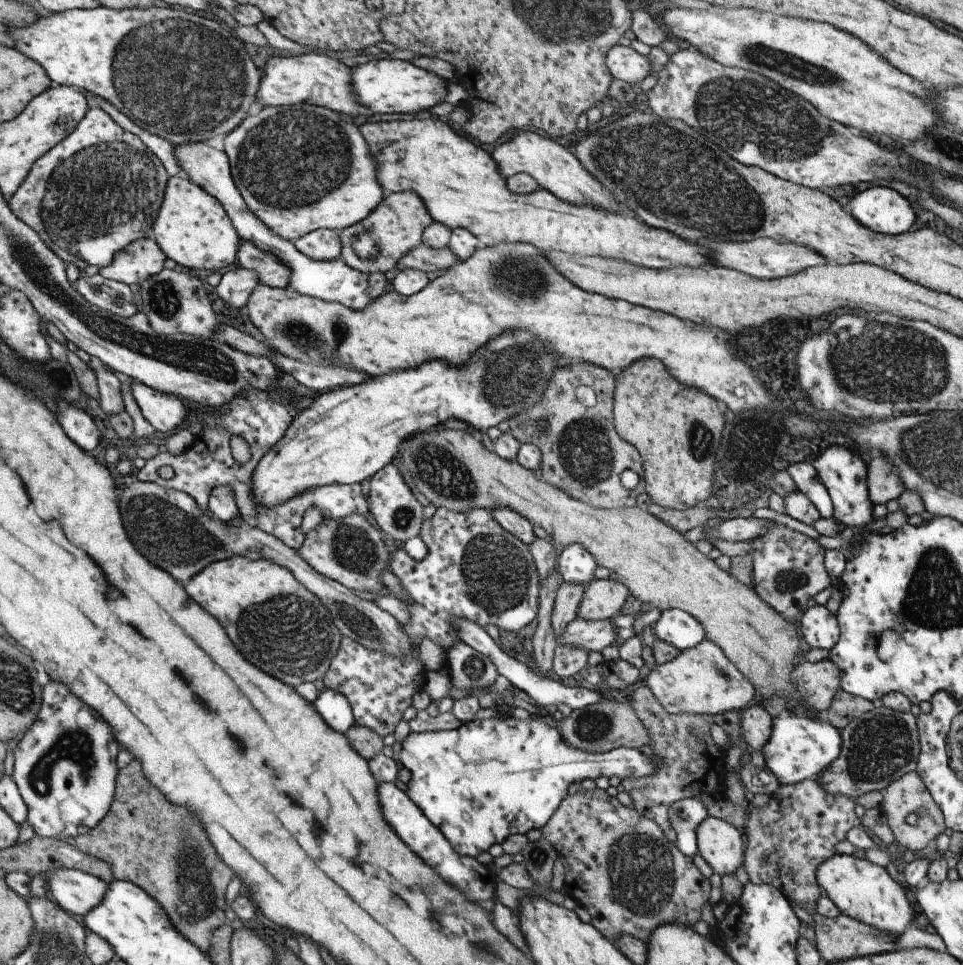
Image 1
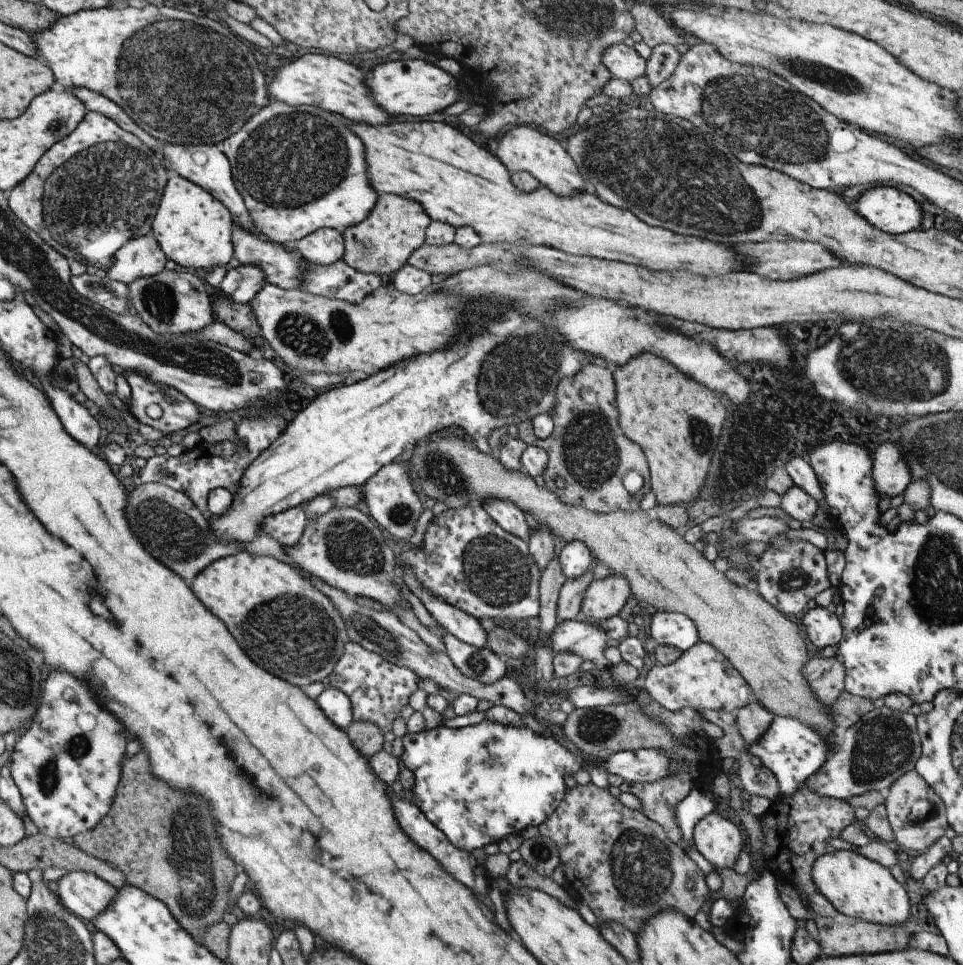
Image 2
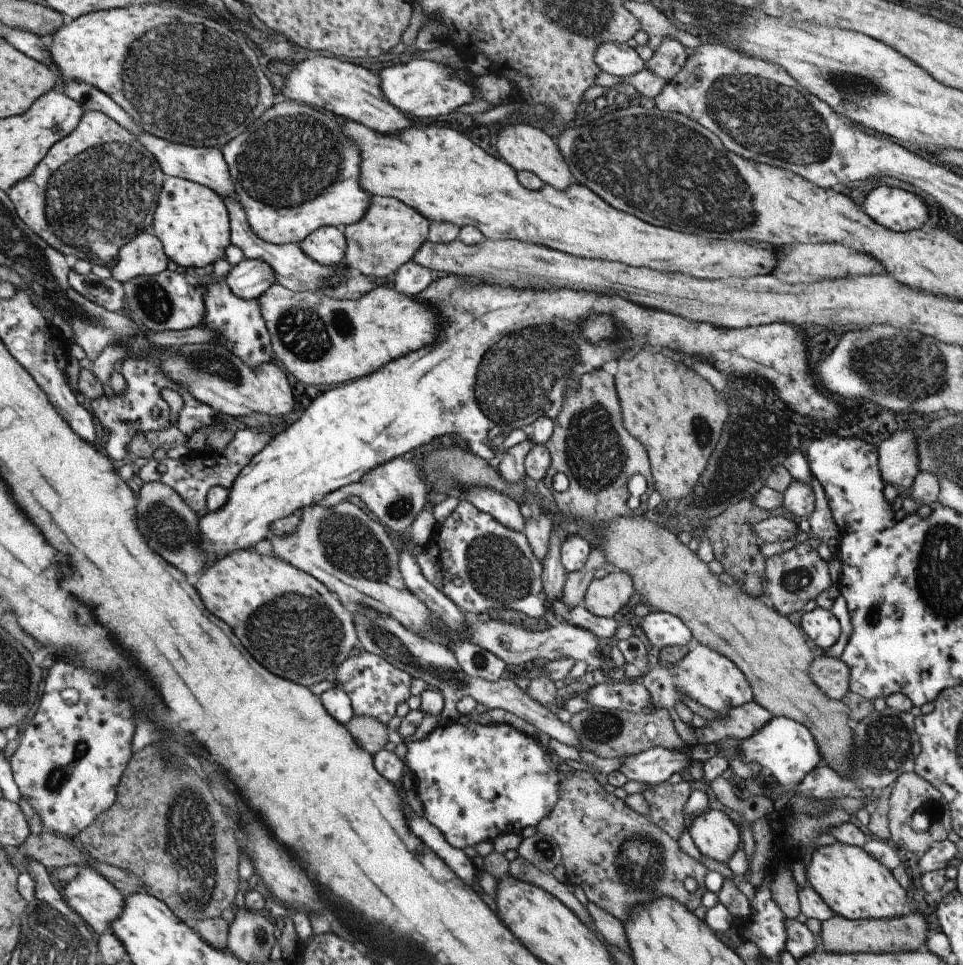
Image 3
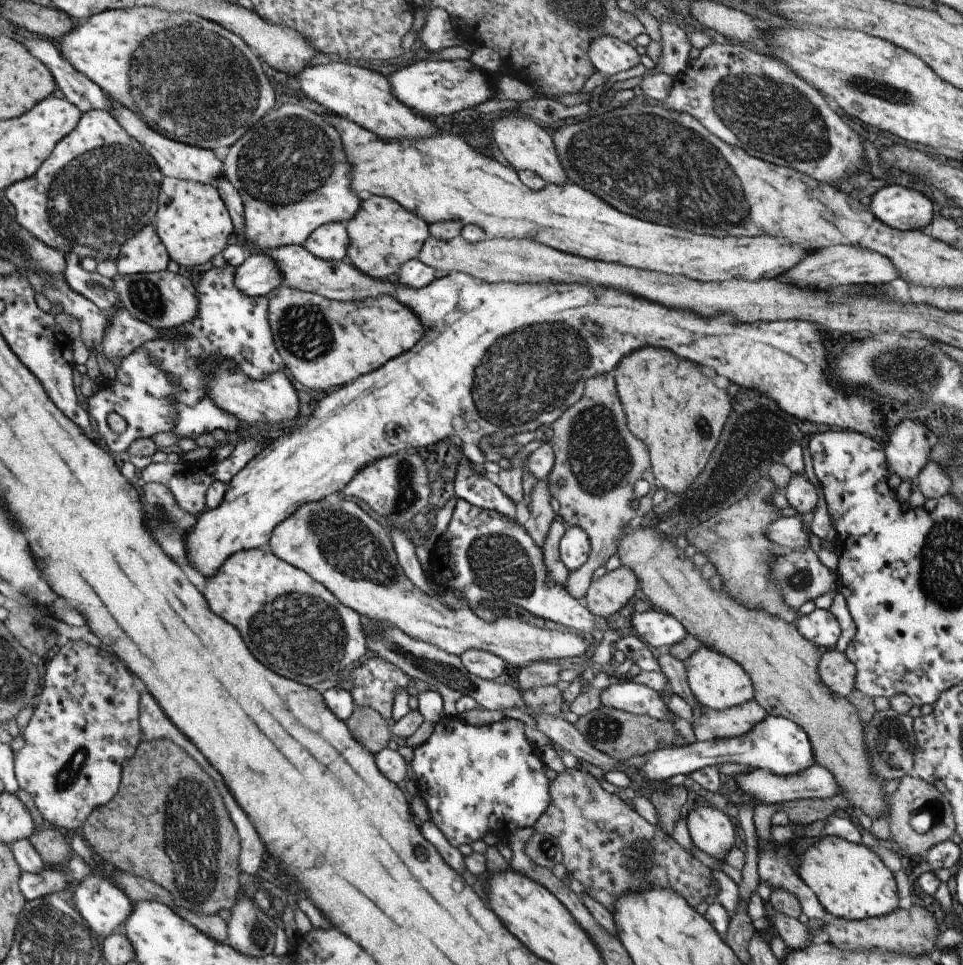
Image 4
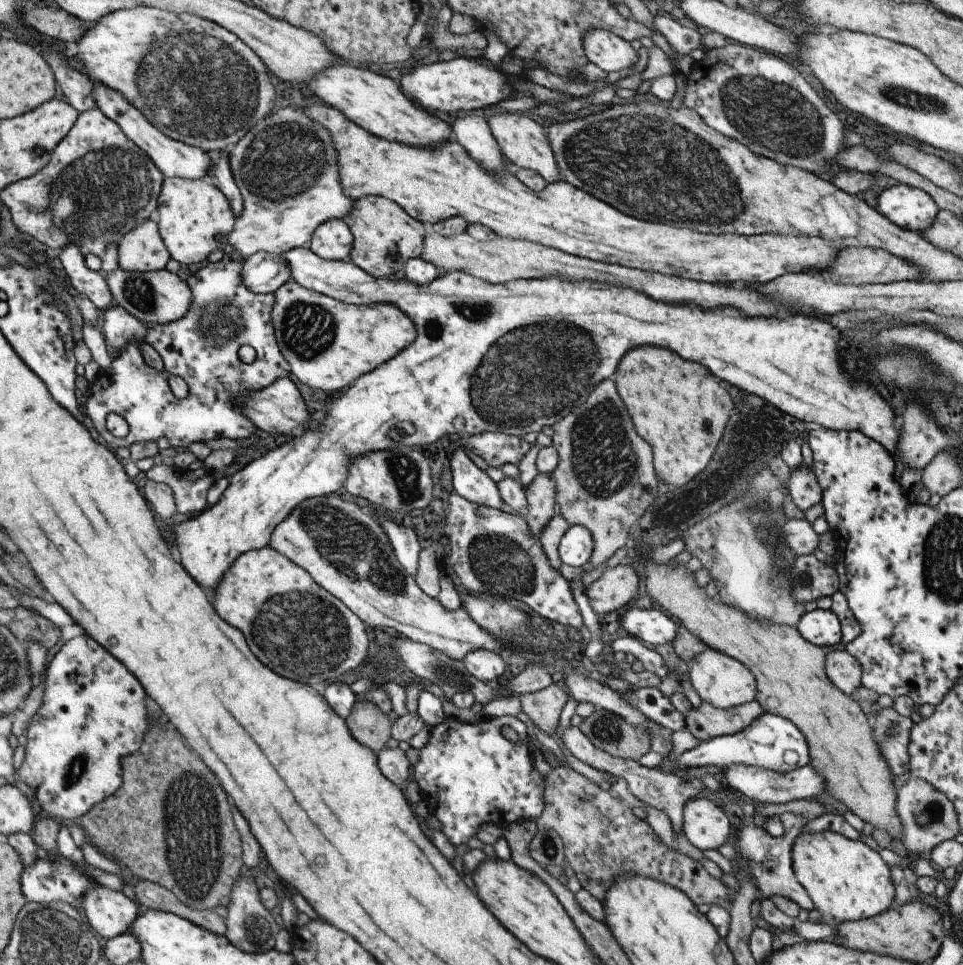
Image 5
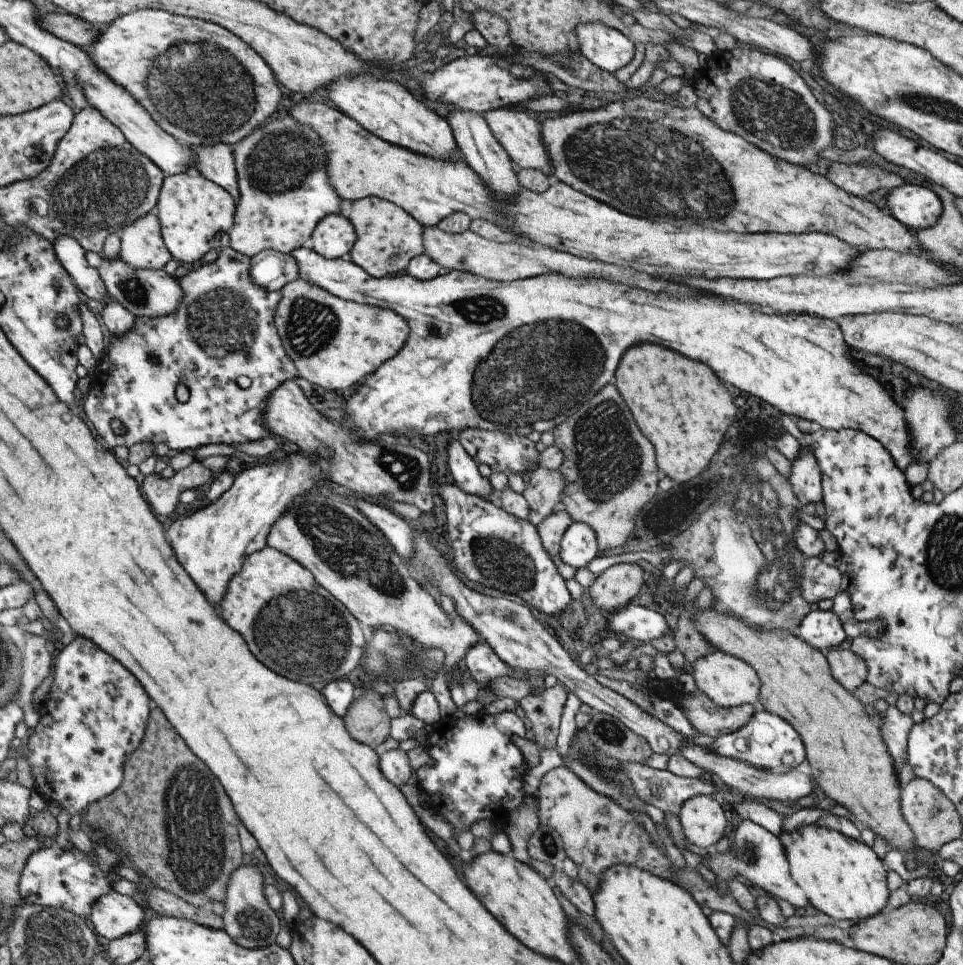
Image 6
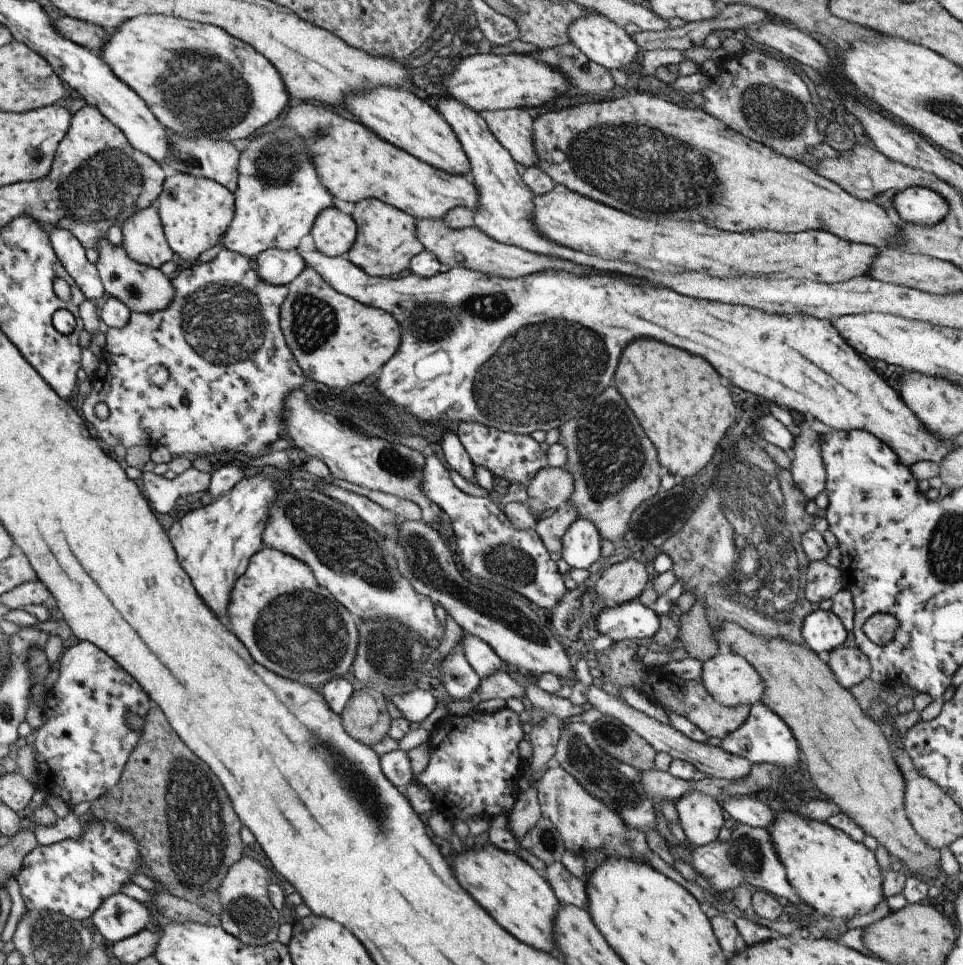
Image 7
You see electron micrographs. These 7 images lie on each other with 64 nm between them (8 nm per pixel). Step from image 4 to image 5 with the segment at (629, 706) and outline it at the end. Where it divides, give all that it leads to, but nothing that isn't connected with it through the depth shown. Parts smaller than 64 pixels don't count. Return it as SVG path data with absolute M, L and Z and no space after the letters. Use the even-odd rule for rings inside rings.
M637 687L627 694L621 694L629 703L641 710L650 720L671 731L684 730L685 716L674 708L670 699L658 687Z

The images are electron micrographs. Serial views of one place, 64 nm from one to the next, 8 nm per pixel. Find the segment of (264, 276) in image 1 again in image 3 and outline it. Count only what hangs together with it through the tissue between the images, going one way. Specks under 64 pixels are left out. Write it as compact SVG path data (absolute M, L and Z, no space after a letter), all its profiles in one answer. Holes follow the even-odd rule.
M226 197L224 200L229 212L229 221L231 224L231 244L238 246L244 252L245 259L262 259L272 267L274 276L278 284L290 289L291 291L310 291L320 293L333 289L333 277L340 273L344 268L338 265L325 265L310 258L297 244L273 245L264 242L251 232L248 224L245 210L241 202L236 197Z

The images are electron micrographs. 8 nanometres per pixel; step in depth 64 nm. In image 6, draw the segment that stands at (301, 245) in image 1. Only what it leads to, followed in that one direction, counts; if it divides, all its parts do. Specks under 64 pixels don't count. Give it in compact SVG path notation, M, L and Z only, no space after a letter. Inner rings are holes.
M328 213L311 234L312 249L327 259L337 259L352 250L357 239L350 219L342 213Z

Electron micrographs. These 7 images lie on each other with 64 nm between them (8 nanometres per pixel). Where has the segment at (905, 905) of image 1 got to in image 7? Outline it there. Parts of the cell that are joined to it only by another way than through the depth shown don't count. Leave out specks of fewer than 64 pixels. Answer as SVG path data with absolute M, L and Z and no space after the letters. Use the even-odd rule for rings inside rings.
M780 809L773 811L774 820L767 828L774 850L780 862L786 867L790 886L797 890L802 902L826 917L851 919L859 914L872 911L885 897L882 893L884 874L876 858L875 852L868 849L864 843L856 842L842 830L834 828L826 821L811 819L800 814L800 811Z

